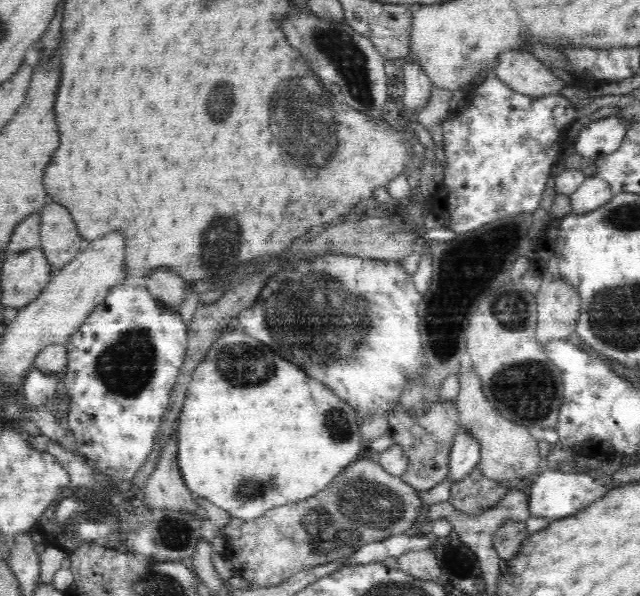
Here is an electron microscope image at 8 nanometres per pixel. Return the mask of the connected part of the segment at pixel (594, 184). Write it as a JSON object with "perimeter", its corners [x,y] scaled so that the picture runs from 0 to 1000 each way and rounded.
{"perimeter":[[[934,294],[917,297],[906,314],[891,327],[894,357],[914,359],[945,344],[956,334],[959,322],[953,309]]]}

